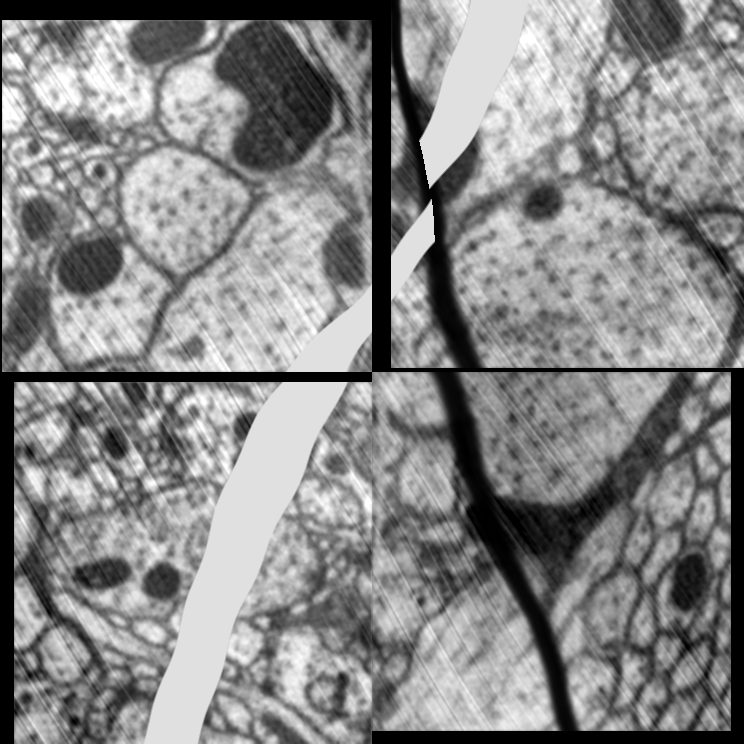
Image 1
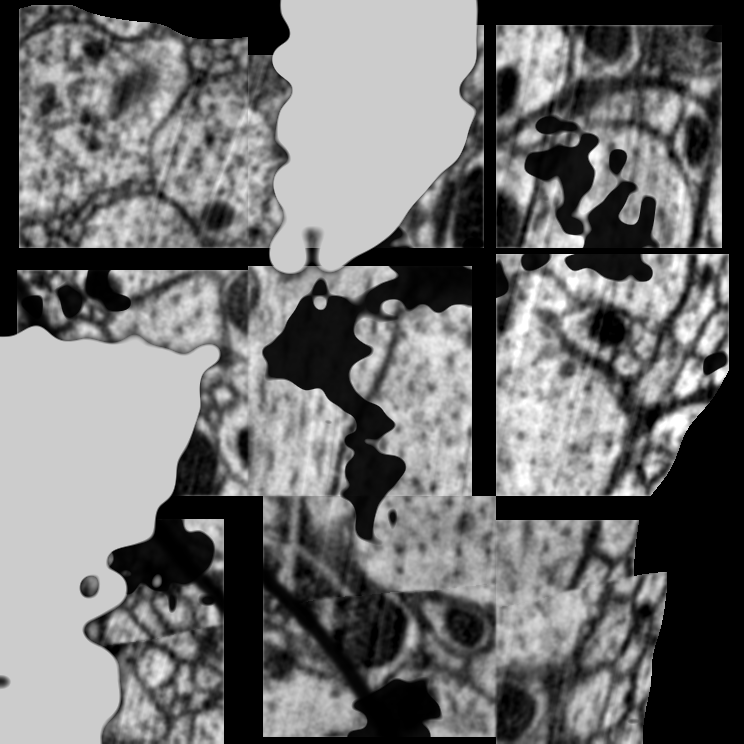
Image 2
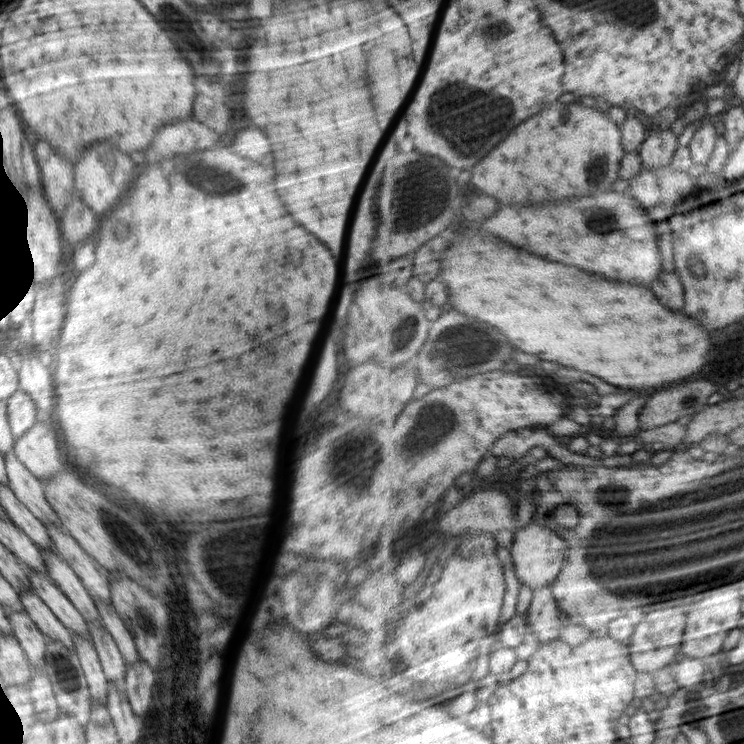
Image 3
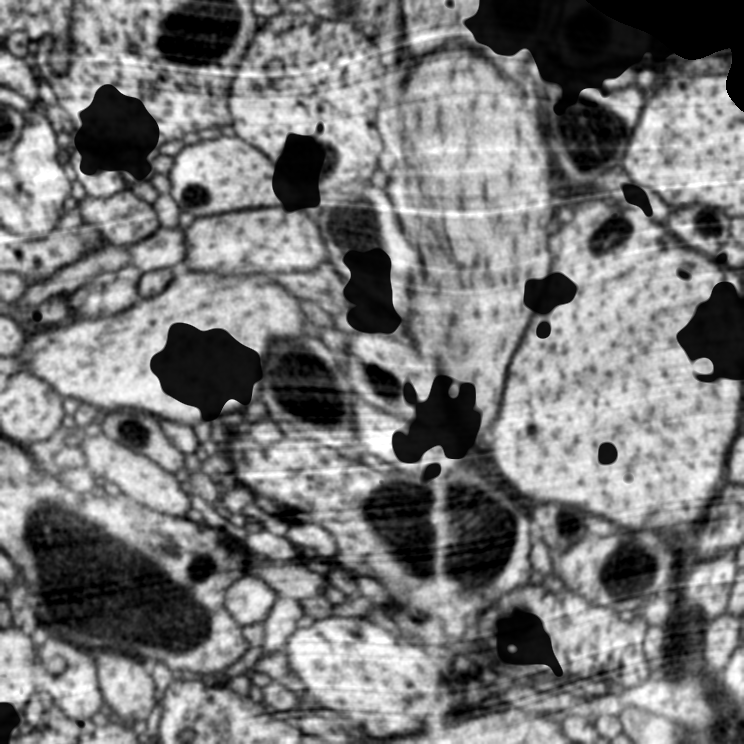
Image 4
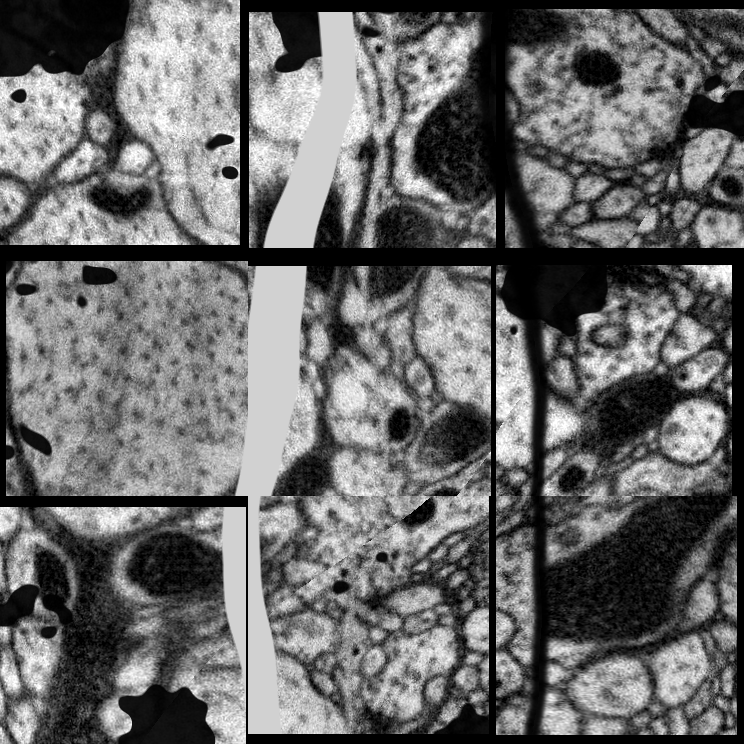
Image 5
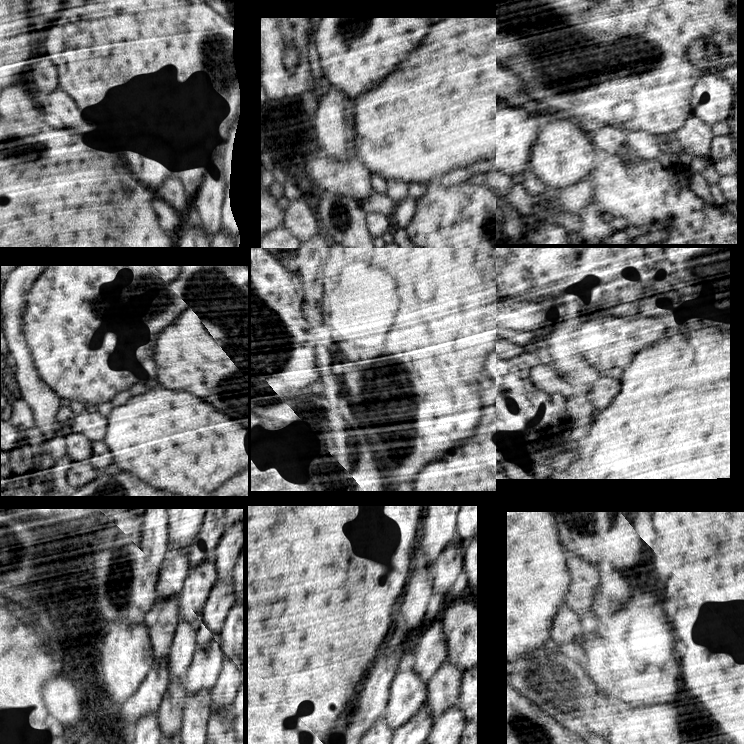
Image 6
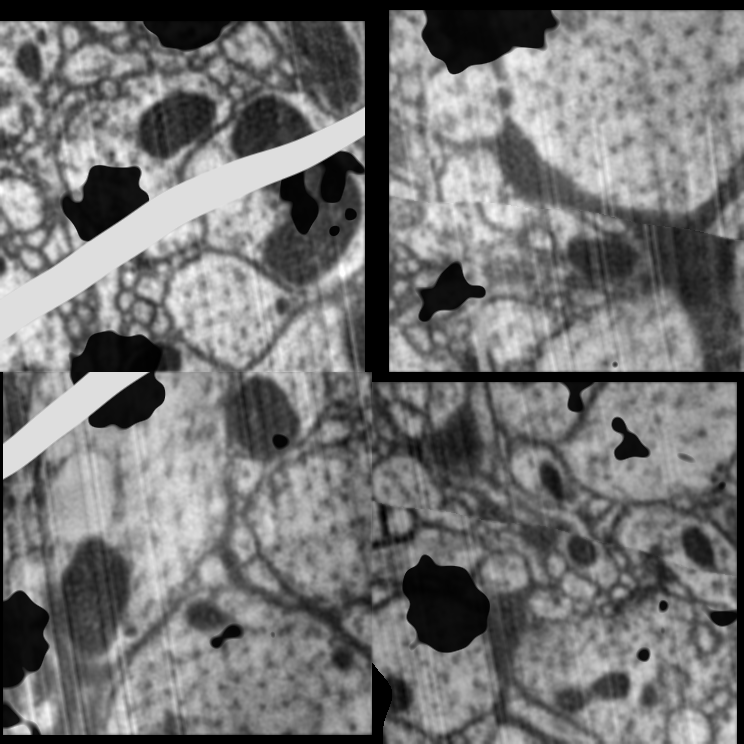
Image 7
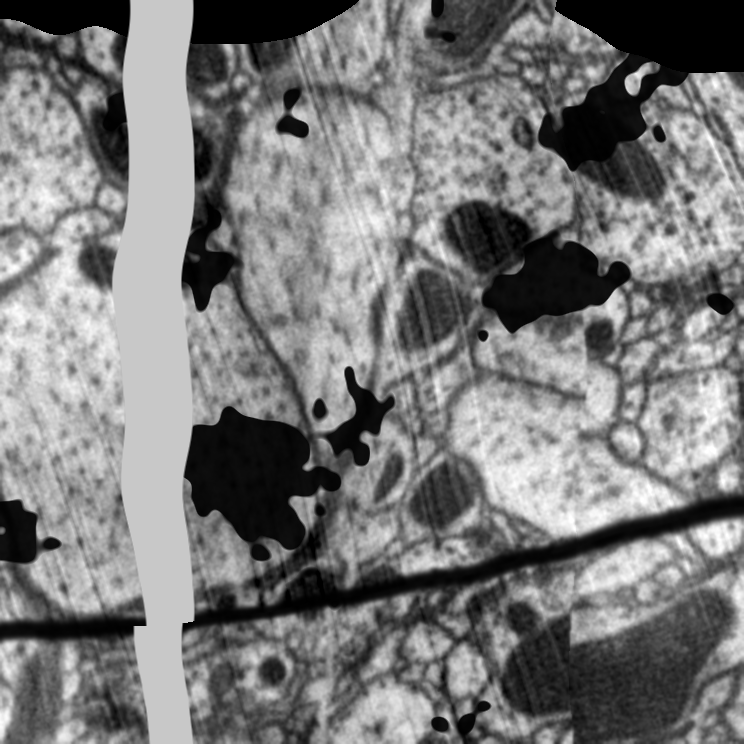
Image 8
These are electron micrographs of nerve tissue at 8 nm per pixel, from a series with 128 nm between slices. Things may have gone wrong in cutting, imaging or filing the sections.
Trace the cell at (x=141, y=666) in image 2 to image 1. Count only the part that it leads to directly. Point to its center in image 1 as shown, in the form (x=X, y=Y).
(x=237, y=641)

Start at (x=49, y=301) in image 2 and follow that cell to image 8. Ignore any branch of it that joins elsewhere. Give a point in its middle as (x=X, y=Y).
(x=677, y=360)

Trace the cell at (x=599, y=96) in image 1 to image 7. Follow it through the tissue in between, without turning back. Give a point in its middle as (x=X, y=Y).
(x=249, y=475)

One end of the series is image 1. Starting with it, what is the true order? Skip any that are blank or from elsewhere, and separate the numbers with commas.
1, 7, 6, 5, 3, 8, 4, 2

